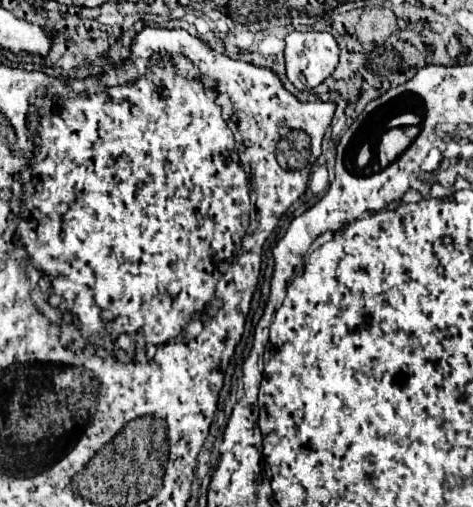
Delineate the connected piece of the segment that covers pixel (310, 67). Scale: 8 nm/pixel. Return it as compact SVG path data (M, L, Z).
M291 32L285 38L285 72L297 90L313 90L339 64L339 46L327 32Z

